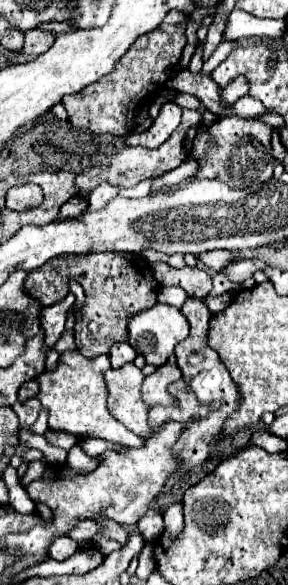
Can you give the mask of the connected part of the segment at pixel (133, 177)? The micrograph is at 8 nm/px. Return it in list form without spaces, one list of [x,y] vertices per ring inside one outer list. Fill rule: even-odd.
[[[200,103],[198,109],[182,109],[182,123],[178,125],[178,129],[170,135],[170,139],[166,143],[162,143],[158,149],[146,149],[146,147],[124,147],[122,151],[118,151],[110,163],[106,165],[96,165],[84,173],[78,175],[76,179],[76,187],[80,187],[80,195],[86,197],[94,187],[96,183],[102,183],[102,181],[108,181],[110,185],[116,185],[116,187],[132,187],[144,179],[154,179],[154,177],[160,177],[176,167],[180,167],[192,153],[192,141],[196,137],[196,131],[202,123],[202,115],[206,113],[208,109]]]

